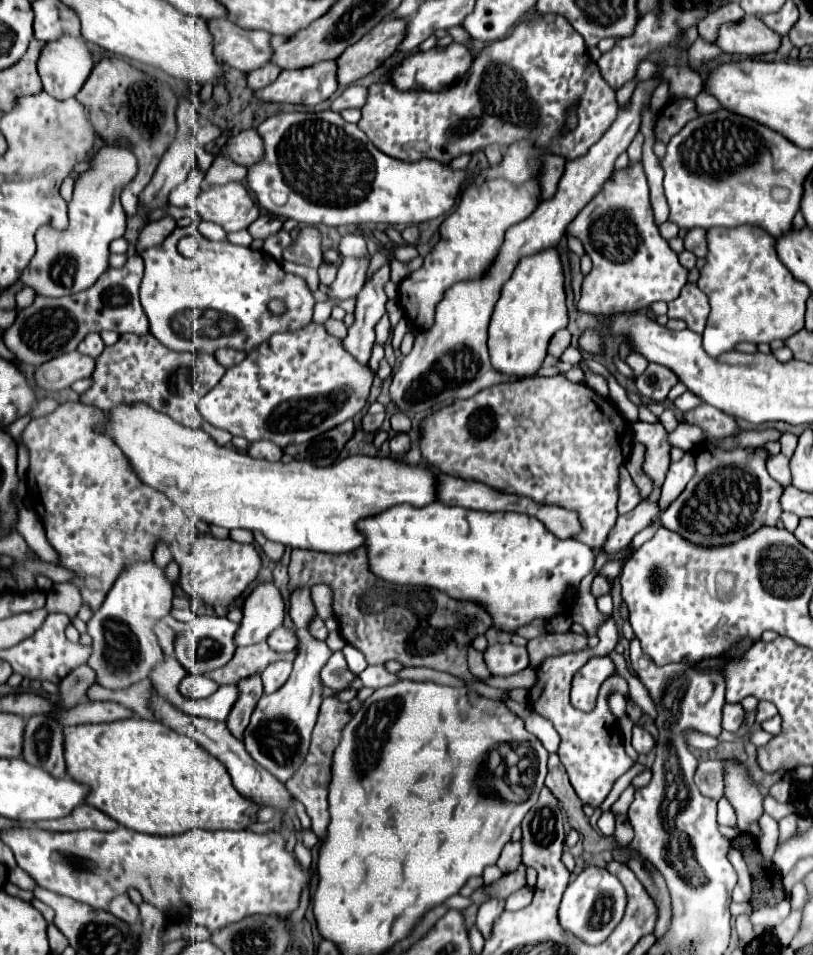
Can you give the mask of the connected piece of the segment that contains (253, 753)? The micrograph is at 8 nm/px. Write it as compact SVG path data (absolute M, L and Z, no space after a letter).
M298 587L290 595L290 619L294 623L294 633L298 637L298 647L296 647L296 659L294 659L294 669L288 677L288 681L274 693L262 695L260 701L256 703L256 709L250 717L250 725L246 727L244 733L244 745L250 757L262 765L268 773L272 773L280 783L286 783L298 769L298 765L304 761L312 737L312 729L316 723L318 709L326 697L334 697L336 691L326 687L320 679L320 671L330 659L332 651L330 647L316 639L310 633L310 623L318 617L310 587Z

